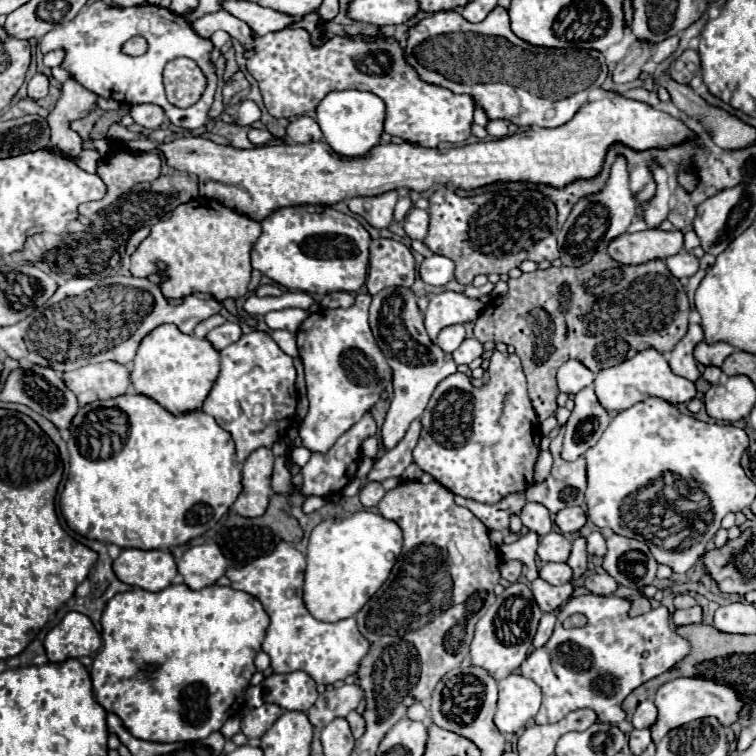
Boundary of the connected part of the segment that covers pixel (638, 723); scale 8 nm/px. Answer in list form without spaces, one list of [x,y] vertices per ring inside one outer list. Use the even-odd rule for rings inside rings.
[[[652,700],[640,702],[634,716],[632,716],[634,728],[650,728],[654,724],[654,720],[656,720],[656,714],[658,712],[656,712],[656,706],[654,706]]]

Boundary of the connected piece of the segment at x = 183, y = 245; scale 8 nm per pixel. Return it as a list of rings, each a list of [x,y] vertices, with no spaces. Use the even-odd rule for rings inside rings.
[[[198,198],[192,200],[190,204],[182,204],[175,208],[166,217],[163,217],[158,224],[152,226],[150,236],[140,244],[138,252],[130,256],[130,272],[132,276],[150,276],[150,274],[166,274],[168,280],[162,282],[162,292],[166,298],[184,298],[192,292],[204,292],[212,294],[218,302],[224,298],[242,298],[248,294],[248,282],[250,282],[250,250],[254,242],[260,236],[260,224],[252,218],[240,216],[234,210],[226,208],[224,204],[208,198]],[[162,260],[168,264],[166,270],[156,270],[154,262]]]

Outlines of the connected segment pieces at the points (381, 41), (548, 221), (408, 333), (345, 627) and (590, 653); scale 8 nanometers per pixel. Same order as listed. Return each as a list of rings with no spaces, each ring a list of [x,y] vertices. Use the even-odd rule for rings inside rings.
[[[226,10],[204,14],[192,22],[192,26],[204,38],[212,36],[216,30],[224,30],[242,44],[256,48],[256,54],[246,62],[246,70],[256,78],[264,106],[274,118],[294,118],[312,112],[332,90],[366,90],[376,94],[386,104],[384,132],[398,136],[408,144],[436,148],[440,142],[464,142],[472,134],[470,124],[474,98],[422,82],[418,72],[412,66],[406,66],[404,50],[394,38],[332,36],[320,46],[314,46],[308,30],[288,26],[286,30],[270,32],[252,42],[250,26]]]
[[[496,182],[476,196],[458,196],[450,186],[430,196],[430,230],[424,244],[456,264],[456,280],[472,284],[478,274],[506,274],[524,260],[542,262],[560,256],[556,246],[556,206],[530,182]]]
[[[392,286],[374,294],[370,304],[370,328],[380,350],[386,354],[386,362],[394,374],[392,378],[394,398],[392,398],[386,422],[382,426],[382,442],[384,442],[384,448],[390,450],[402,440],[410,422],[424,412],[436,384],[456,372],[456,364],[452,356],[442,352],[426,334],[424,316],[418,310],[412,288]]]
[[[280,540],[270,554],[254,558],[248,564],[236,568],[228,568],[226,576],[230,578],[232,588],[256,596],[270,616],[270,626],[266,630],[262,650],[270,656],[270,666],[276,674],[302,670],[312,676],[316,684],[336,684],[358,672],[360,660],[368,654],[370,644],[360,634],[354,618],[320,622],[306,610],[302,600],[304,570],[306,558],[292,544]]]
[[[584,594],[584,596],[572,596],[572,598],[570,598],[562,608],[560,608],[560,614],[558,614],[558,622],[556,622],[554,634],[550,636],[550,640],[548,640],[542,648],[536,648],[536,650],[534,650],[534,652],[532,652],[532,654],[522,662],[520,670],[522,670],[522,676],[526,676],[526,678],[534,680],[534,682],[542,688],[542,706],[540,706],[540,712],[536,714],[536,724],[550,724],[550,722],[558,722],[558,720],[562,720],[568,712],[578,710],[578,708],[590,708],[590,710],[594,710],[600,722],[618,724],[618,722],[622,722],[622,720],[626,718],[626,712],[624,712],[624,710],[622,710],[622,706],[620,706],[620,704],[624,702],[624,698],[626,698],[634,688],[638,688],[640,684],[648,682],[648,680],[652,680],[652,678],[660,676],[662,672],[670,670],[672,666],[676,666],[676,664],[678,664],[678,662],[680,662],[688,652],[690,652],[690,642],[686,642],[682,636],[678,636],[678,634],[676,634],[676,626],[672,624],[672,620],[670,620],[670,612],[668,612],[668,608],[666,608],[666,606],[662,606],[662,604],[660,604],[658,608],[652,608],[652,610],[650,610],[650,612],[646,612],[646,614],[640,614],[640,616],[630,618],[630,616],[628,616],[628,600],[626,600],[626,598],[618,598],[618,596],[614,596],[614,594],[610,594],[610,596]],[[576,612],[584,614],[584,616],[588,618],[588,624],[586,624],[584,628],[572,628],[572,630],[566,630],[566,628],[562,626],[562,622],[564,622],[568,616],[576,614]]]

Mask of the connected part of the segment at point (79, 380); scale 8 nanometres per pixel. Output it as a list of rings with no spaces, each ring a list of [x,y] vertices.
[[[112,360],[64,372],[64,382],[76,394],[80,406],[94,400],[116,398],[132,390],[128,368]]]

